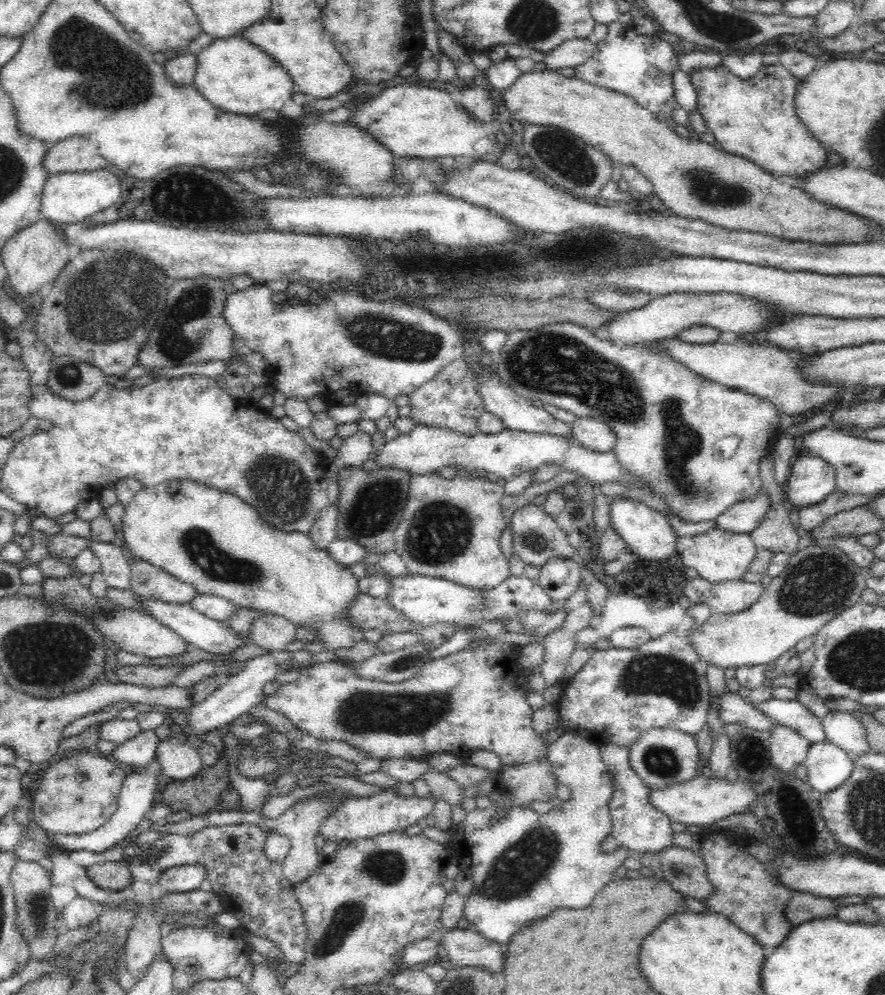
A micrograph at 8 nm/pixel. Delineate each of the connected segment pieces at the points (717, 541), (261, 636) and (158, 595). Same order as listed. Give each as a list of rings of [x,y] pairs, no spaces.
[[[718,528],[693,536],[694,546],[680,555],[684,568],[694,568],[702,579],[712,584],[742,579],[744,572],[754,560],[756,546],[750,534],[723,531]]]
[[[280,615],[258,617],[250,629],[250,641],[267,652],[284,651],[296,640],[298,626]]]
[[[129,554],[131,566],[130,588],[144,598],[163,600],[170,603],[186,604],[194,598],[196,590],[168,574],[159,566],[154,566],[139,556]]]

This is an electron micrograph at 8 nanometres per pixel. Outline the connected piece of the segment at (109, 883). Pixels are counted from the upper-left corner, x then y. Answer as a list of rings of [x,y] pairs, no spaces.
[[[122,860],[96,863],[85,869],[92,882],[107,891],[121,891],[130,884],[132,878],[128,865]]]

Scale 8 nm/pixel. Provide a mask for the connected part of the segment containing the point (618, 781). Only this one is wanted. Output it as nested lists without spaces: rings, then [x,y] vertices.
[[[612,743],[597,747],[613,780],[613,796],[608,806],[612,832],[601,844],[601,848],[612,852],[614,848],[626,847],[630,854],[639,856],[640,854],[653,855],[661,851],[662,848],[672,845],[672,821],[650,805],[649,793],[651,789],[630,767],[629,747]]]

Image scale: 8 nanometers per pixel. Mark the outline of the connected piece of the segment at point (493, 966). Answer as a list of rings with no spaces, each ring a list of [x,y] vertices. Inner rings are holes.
[[[458,927],[448,928],[437,937],[438,946],[444,948],[445,955],[448,957],[449,965],[454,966],[479,966],[487,968],[492,972],[500,973],[502,970],[502,960],[504,960],[504,950],[498,942],[492,942],[483,938],[480,933],[472,927],[460,930]]]

